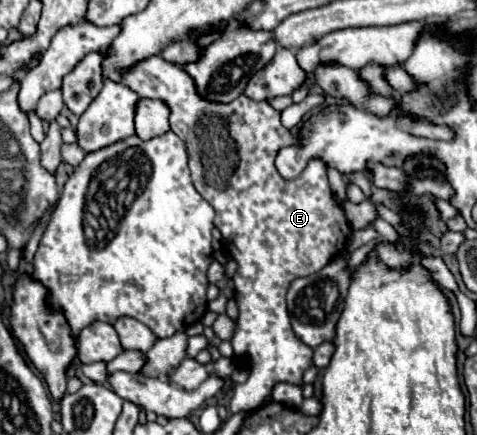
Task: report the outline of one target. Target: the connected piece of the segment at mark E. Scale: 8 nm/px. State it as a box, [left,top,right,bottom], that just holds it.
[124,56,352,412]

